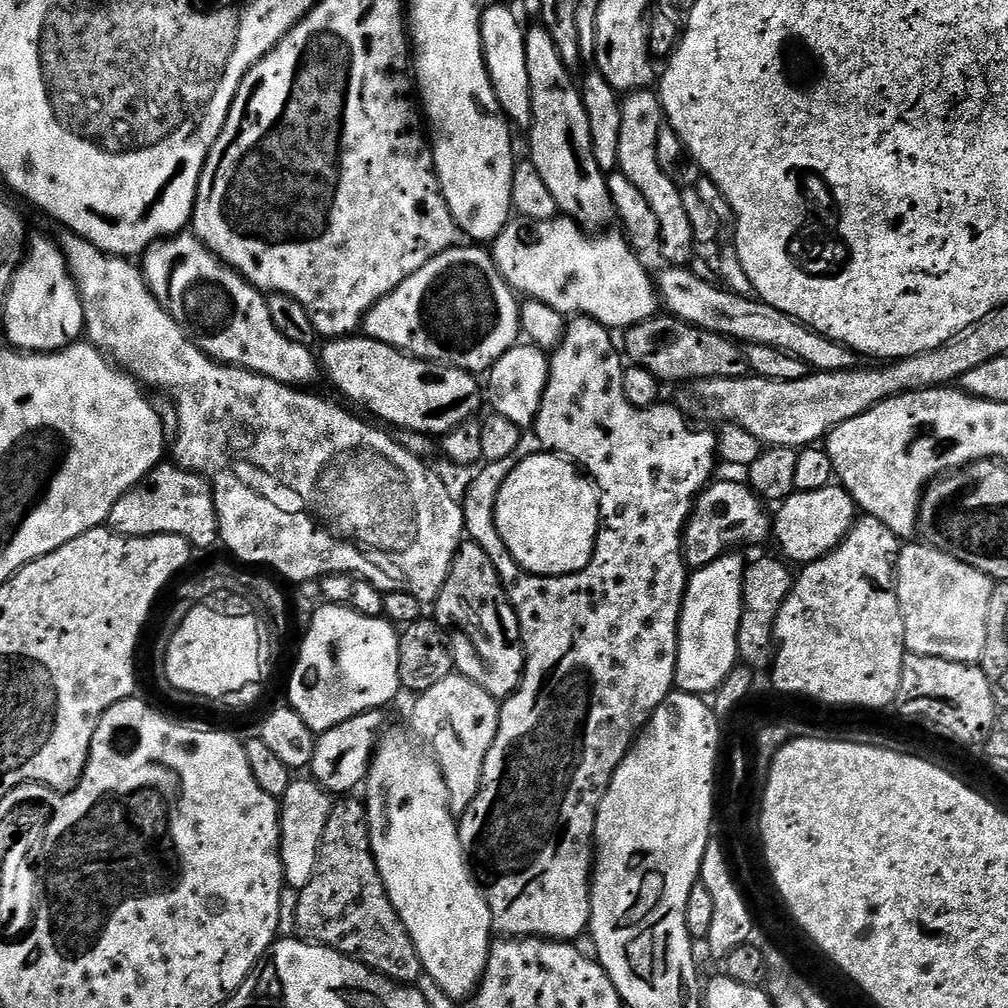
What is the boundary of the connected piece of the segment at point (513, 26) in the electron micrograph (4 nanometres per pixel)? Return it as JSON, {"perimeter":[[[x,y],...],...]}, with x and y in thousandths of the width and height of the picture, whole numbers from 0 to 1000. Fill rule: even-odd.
{"perimeter":[[[488,4],[476,13],[476,33],[480,47],[480,63],[484,67],[484,76],[490,89],[490,97],[494,97],[494,105],[501,113],[505,124],[513,128],[527,128],[528,102],[526,101],[526,73],[522,69],[522,42],[520,41],[521,25],[516,25],[516,20],[500,4]]]}

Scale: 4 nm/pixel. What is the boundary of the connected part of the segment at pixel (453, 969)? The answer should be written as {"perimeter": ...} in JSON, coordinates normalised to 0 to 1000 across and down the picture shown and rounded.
{"perimeter":[[[393,726],[387,727],[386,730],[385,727],[378,729],[371,743],[369,758],[365,762],[365,772],[359,779],[360,786],[362,791],[360,790],[359,797],[365,804],[365,822],[367,823],[369,849],[373,853],[373,858],[377,861],[379,875],[387,887],[387,895],[391,899],[395,911],[403,919],[403,923],[407,928],[409,928],[409,934],[415,942],[415,950],[417,951],[417,959],[420,967],[431,970],[431,974],[435,974],[435,978],[438,978],[438,982],[442,982],[442,986],[446,986],[448,992],[459,994],[471,983],[480,965],[482,954],[484,953],[484,942],[490,936],[490,922],[488,920],[488,908],[484,902],[484,896],[482,895],[473,870],[470,868],[469,862],[462,852],[462,846],[456,834],[454,813],[448,805],[447,798],[444,797],[444,785],[442,784],[440,770],[437,767],[437,760],[432,756],[421,758],[419,751],[412,750],[409,747],[409,738],[403,731],[396,730]]]}

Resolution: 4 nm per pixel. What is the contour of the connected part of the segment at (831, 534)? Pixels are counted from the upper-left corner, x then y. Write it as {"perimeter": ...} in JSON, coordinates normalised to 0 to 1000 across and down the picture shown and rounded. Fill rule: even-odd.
{"perimeter":[[[832,482],[803,488],[789,487],[771,504],[774,505],[768,508],[768,536],[770,532],[771,542],[778,547],[777,555],[790,562],[807,560],[809,556],[823,550],[840,534],[851,515],[845,491]]]}

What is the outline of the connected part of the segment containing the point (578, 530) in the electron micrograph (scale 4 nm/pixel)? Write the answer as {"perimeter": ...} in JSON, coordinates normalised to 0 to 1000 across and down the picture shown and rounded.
{"perimeter":[[[536,448],[534,451],[527,451],[526,454],[516,456],[514,462],[499,476],[499,480],[495,484],[494,494],[491,496],[491,518],[502,544],[506,546],[507,552],[511,554],[516,563],[532,571],[564,571],[566,568],[575,567],[584,561],[588,546],[591,544],[592,530],[596,518],[594,488],[591,486],[588,477],[581,473],[566,455],[553,449]]]}

